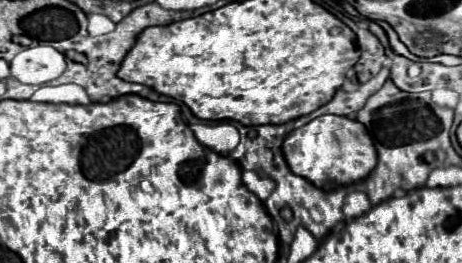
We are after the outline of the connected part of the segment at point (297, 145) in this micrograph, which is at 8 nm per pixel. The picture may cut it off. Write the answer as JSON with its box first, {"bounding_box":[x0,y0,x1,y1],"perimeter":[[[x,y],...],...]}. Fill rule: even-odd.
{"bounding_box":[282,115,376,189],"perimeter":[[[322,115],[300,129],[294,129],[284,139],[282,151],[292,173],[308,179],[320,189],[358,183],[376,167],[376,149],[364,125],[356,119],[338,115]]]}

